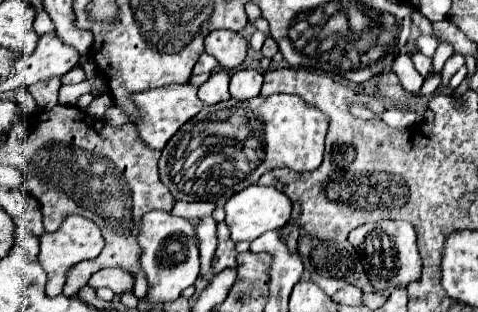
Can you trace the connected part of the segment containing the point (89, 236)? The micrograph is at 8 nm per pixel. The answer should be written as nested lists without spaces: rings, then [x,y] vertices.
[[[80,215],[68,216],[60,228],[54,232],[54,234],[46,234],[42,236],[40,240],[40,254],[38,254],[38,260],[42,264],[42,268],[46,270],[48,274],[48,284],[46,284],[46,294],[48,296],[60,296],[62,294],[62,286],[64,286],[64,276],[66,276],[66,270],[84,260],[84,258],[96,258],[104,248],[104,240],[102,240],[102,232],[100,228]]]

